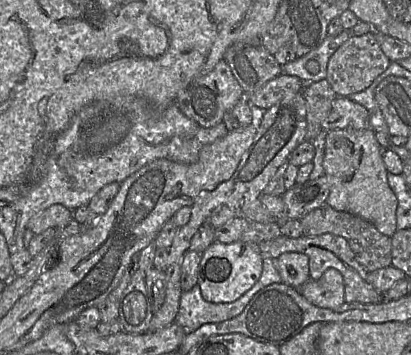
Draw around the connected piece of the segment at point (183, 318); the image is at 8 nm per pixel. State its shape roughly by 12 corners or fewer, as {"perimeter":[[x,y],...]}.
{"perimeter":[[258,281],[231,303],[204,300],[200,287],[182,292],[176,324],[192,333],[243,312],[264,286]]}

